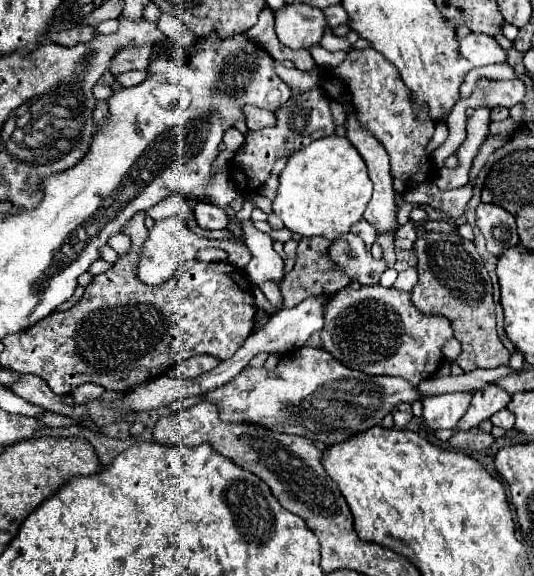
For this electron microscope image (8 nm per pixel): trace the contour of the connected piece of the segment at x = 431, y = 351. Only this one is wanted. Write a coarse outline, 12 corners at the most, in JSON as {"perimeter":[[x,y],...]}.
{"perimeter":[[411,293],[327,297],[321,349],[417,387],[445,361],[451,321]]}

